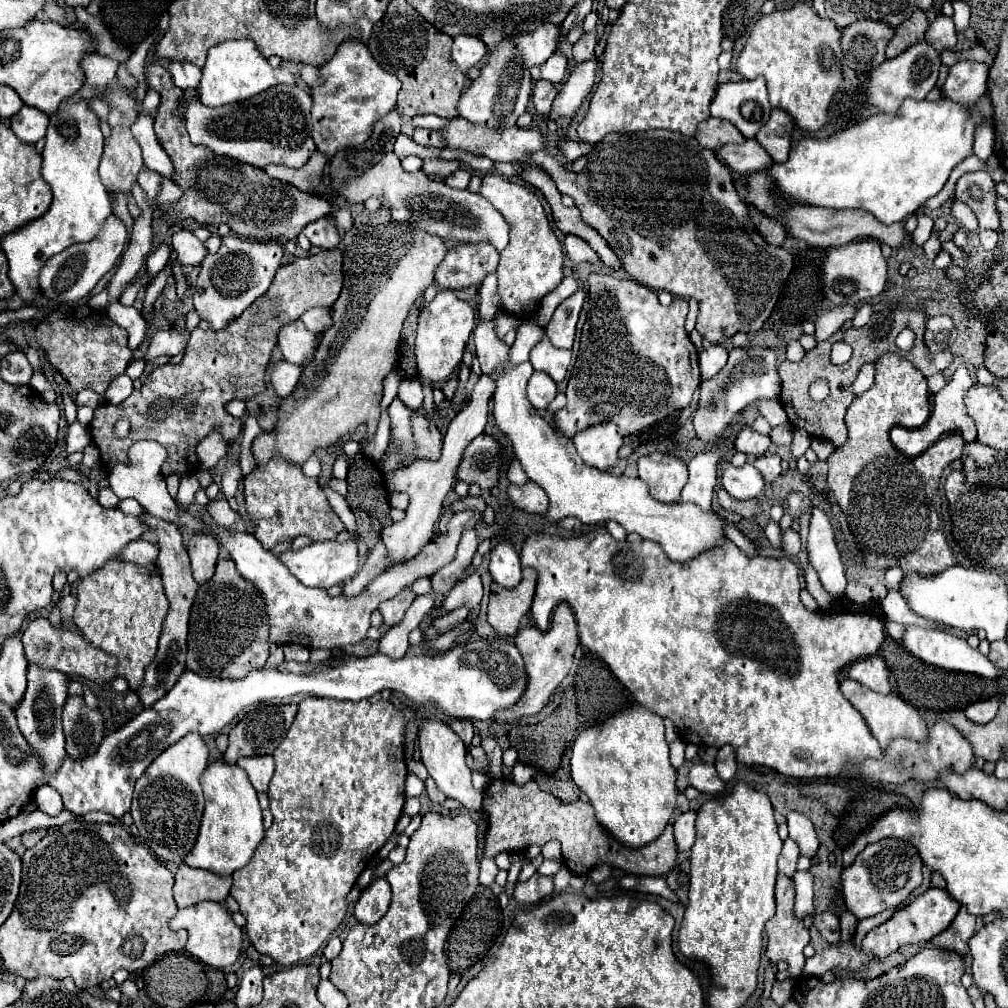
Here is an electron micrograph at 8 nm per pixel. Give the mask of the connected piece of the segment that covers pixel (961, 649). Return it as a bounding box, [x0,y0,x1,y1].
[903,626,999,678]

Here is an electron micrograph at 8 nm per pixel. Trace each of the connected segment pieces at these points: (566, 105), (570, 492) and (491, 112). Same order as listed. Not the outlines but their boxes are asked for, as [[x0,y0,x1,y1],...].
[[551,58,597,120],[473,320,725,562],[457,24,561,130]]

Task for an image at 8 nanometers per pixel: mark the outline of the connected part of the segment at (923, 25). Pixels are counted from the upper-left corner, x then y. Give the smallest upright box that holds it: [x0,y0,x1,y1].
[885,10,929,58]

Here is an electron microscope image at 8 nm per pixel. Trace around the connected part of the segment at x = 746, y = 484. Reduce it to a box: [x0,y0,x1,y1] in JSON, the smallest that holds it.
[721,460,763,500]

